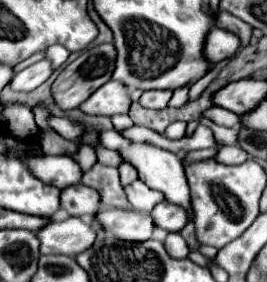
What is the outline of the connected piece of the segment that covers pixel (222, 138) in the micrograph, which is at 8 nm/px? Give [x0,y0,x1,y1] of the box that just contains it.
[199,118,238,146]

